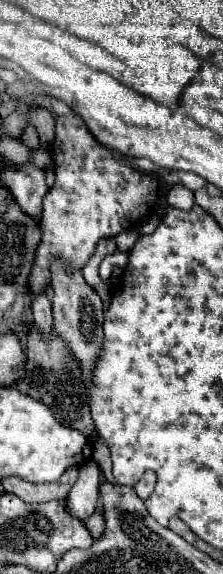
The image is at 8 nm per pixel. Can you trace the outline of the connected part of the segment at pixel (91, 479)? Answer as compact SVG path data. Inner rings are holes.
M89 461L79 469L79 479L67 497L67 507L81 521L85 521L99 505L99 479L101 471L95 461Z

